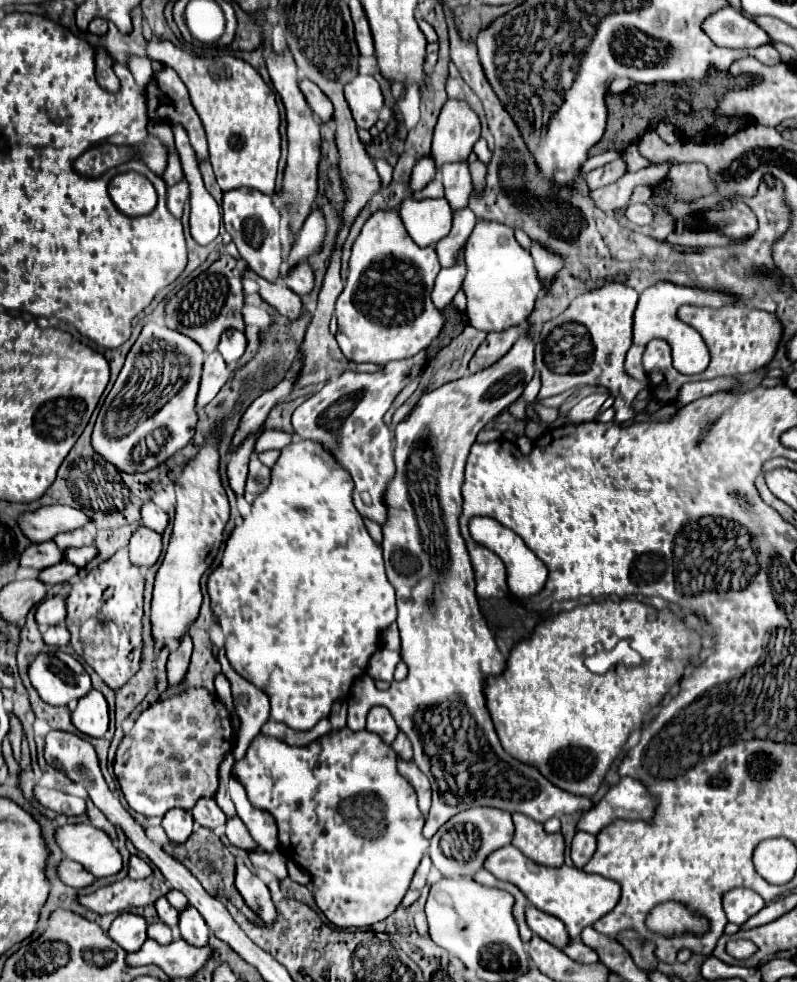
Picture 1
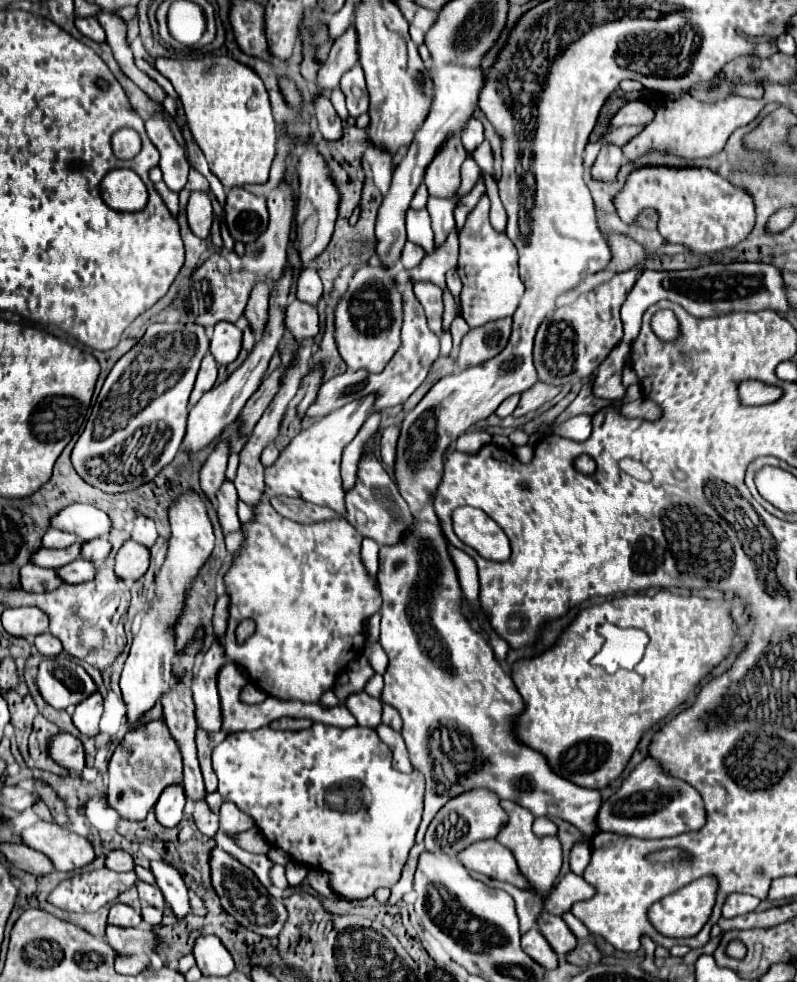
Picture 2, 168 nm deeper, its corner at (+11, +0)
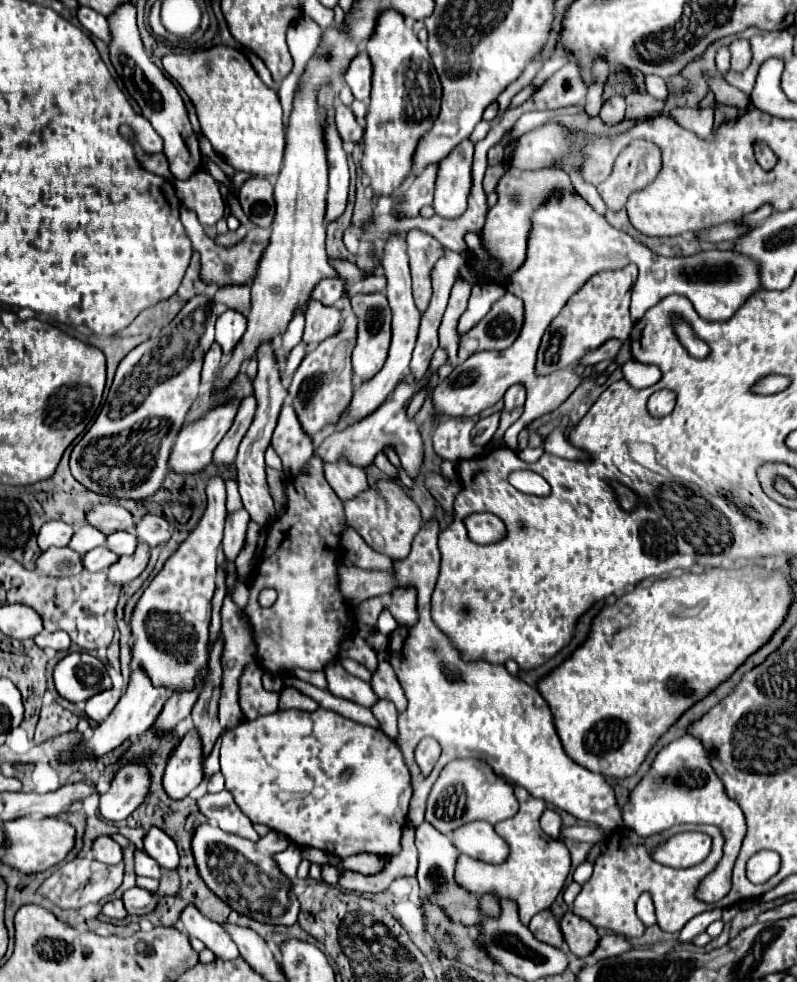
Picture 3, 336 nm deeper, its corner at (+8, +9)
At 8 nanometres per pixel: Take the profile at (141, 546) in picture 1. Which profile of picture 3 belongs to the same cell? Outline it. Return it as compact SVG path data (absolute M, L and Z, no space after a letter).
M138 543L134 555L120 557L120 561L114 563L114 565L108 569L108 581L116 583L116 585L126 585L126 583L134 581L134 579L146 569L148 557L150 557L148 545Z

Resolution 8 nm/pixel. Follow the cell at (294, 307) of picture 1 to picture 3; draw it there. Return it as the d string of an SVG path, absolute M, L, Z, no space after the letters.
M310 301L306 309L306 329L302 341L308 345L318 345L320 341L332 337L340 327L340 309L324 307L318 301Z

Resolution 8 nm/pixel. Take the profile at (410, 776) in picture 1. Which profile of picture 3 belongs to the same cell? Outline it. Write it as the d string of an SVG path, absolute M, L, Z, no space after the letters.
M376 701L376 705L372 705L370 709L374 713L374 717L380 721L384 733L394 739L398 729L396 729L396 719L398 719L398 713L396 713L396 707L390 703L390 701Z

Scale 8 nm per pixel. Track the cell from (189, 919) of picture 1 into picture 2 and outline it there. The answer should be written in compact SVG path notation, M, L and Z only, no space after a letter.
M161 860L151 862L151 872L155 874L157 886L161 888L165 902L173 910L177 920L185 918L191 912L191 906L189 906L187 888L185 888L179 872L173 866L169 866L167 862L161 862Z

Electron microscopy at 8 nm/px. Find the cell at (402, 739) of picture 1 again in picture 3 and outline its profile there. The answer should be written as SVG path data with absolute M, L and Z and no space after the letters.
M380 653L378 655L378 667L372 673L372 691L380 697L380 699L388 699L396 705L396 709L402 713L406 709L406 695L404 689L398 683L398 677L390 665L390 657L388 653Z

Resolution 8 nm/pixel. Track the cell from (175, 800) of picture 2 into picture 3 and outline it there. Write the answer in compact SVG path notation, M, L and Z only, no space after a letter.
M190 729L166 761L164 789L170 799L184 799L204 779L204 753L200 733Z

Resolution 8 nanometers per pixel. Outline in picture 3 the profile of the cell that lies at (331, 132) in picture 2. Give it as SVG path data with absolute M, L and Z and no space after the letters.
M336 103L334 109L336 109L336 127L340 131L342 141L354 141L354 143L358 143L362 139L362 135L364 135L364 129L356 121L354 113L346 105L342 105L342 103Z

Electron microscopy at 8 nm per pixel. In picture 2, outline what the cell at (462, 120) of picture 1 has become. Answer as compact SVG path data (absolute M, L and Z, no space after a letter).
M449 138L441 150L437 150L437 158L429 164L429 170L425 170L423 182L429 188L429 194L439 198L453 198L461 180L459 180L459 168L465 162L467 152L461 144L461 138Z

